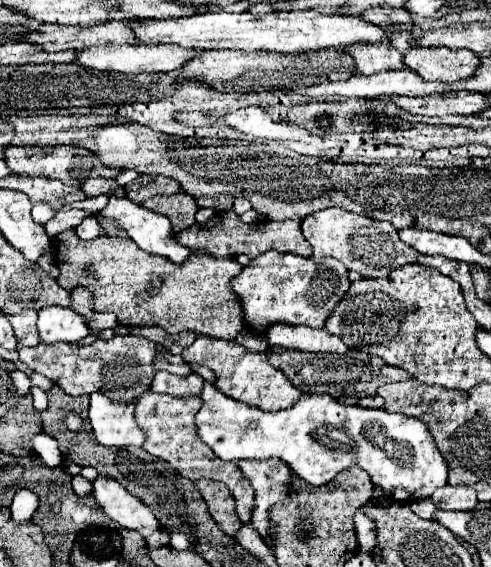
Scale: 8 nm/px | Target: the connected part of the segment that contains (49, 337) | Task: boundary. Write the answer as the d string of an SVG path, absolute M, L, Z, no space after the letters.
M46 308L38 316L38 334L42 344L80 342L90 334L80 314L70 308Z

